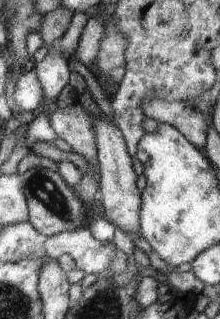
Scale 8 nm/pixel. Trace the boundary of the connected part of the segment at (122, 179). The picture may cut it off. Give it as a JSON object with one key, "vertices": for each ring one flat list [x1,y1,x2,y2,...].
{"vertices":[[94,117,94,128,97,132,98,144,98,166,100,172,100,187,97,192,98,198,103,204,107,220,112,221,121,228,129,238,140,235,141,220,140,212,143,204,142,192,135,182,138,176,133,171,132,154,129,153,127,141,124,139,123,131,115,126,111,119,107,121]]}

